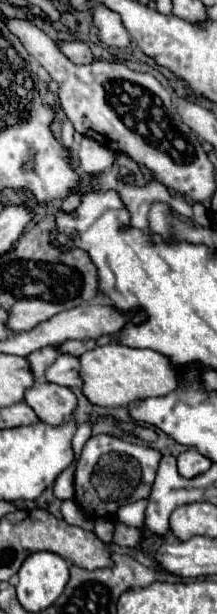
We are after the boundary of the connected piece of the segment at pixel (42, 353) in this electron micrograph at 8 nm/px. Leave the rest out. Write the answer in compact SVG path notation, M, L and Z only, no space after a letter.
M46 346L44 350L36 350L32 354L28 354L28 362L32 368L32 376L34 380L40 380L44 376L44 370L58 358L58 350L56 346Z

